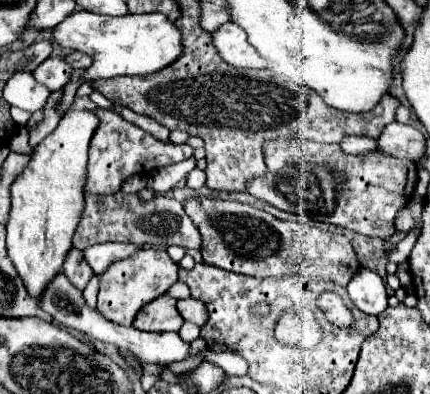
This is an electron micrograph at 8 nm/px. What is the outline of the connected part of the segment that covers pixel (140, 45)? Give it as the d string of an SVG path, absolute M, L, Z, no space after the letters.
M78 10L56 24L56 28L52 28L52 36L58 46L84 52L92 58L92 66L86 70L84 80L152 74L174 62L182 52L180 32L164 18L164 14L126 14L124 18L116 18Z

